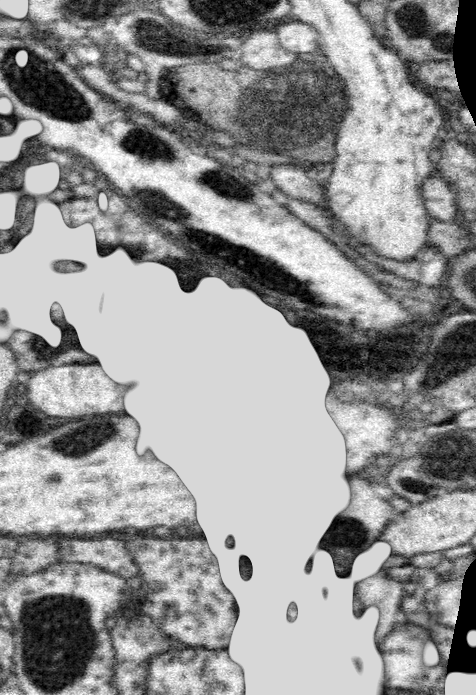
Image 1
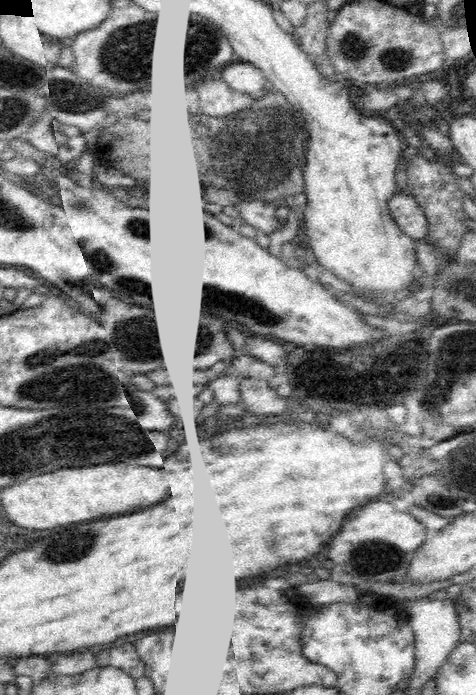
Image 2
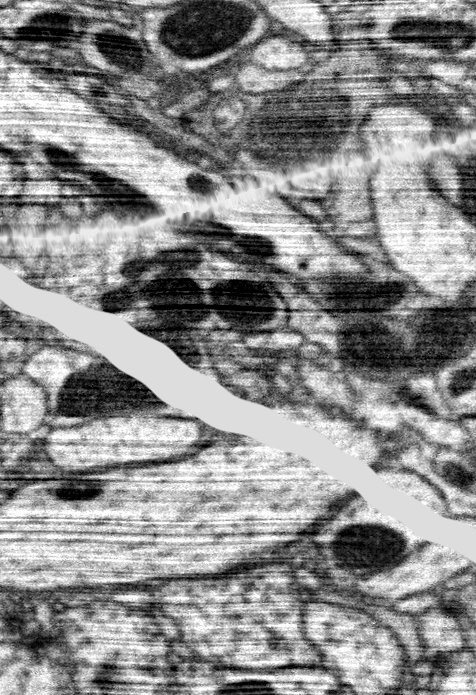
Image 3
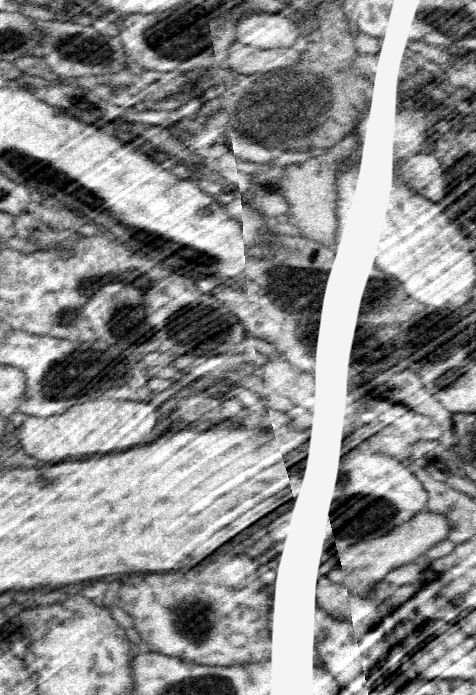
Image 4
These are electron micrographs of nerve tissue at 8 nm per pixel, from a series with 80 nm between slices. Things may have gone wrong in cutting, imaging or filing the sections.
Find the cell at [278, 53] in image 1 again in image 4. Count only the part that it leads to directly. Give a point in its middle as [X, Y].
[247, 61]

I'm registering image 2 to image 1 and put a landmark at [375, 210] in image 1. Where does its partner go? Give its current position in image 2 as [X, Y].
[351, 236]

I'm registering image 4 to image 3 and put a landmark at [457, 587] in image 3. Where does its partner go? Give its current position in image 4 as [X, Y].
[443, 556]

